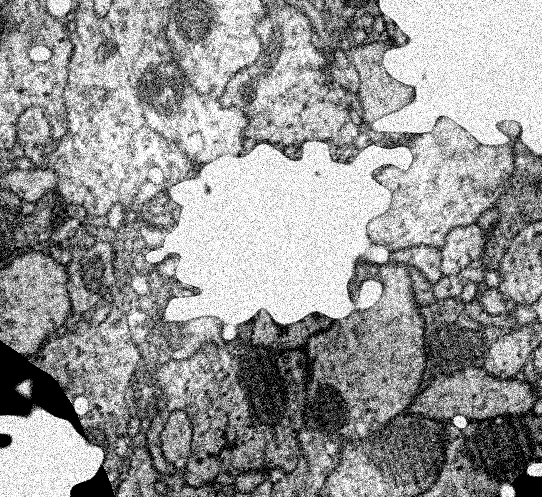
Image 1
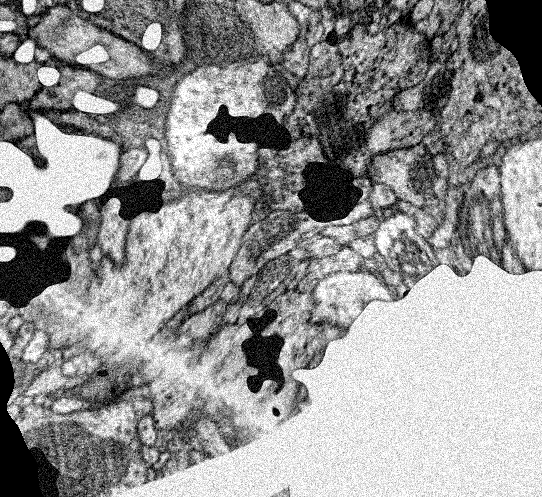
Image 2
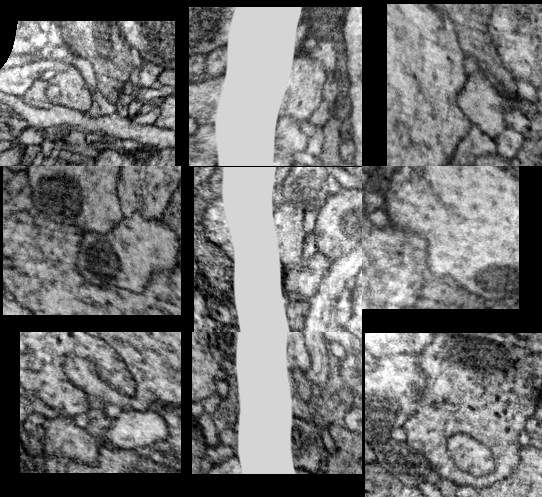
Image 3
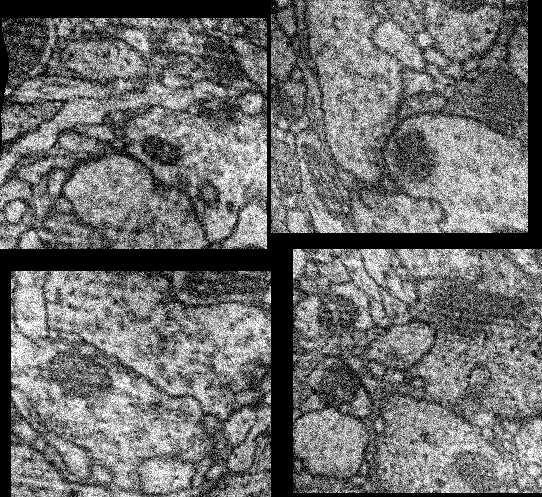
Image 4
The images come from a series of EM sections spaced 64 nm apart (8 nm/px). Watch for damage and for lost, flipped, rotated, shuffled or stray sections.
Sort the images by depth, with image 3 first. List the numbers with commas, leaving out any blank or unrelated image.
3, 1, 2, 4

